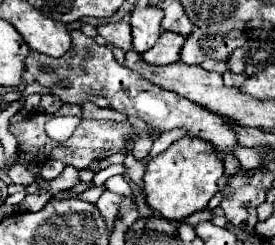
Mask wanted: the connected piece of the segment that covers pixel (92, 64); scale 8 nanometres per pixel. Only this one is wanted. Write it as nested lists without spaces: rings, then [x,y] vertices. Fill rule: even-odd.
[[[73,30],[71,38],[73,38],[73,46],[67,52],[67,56],[61,56],[55,60],[31,50],[27,58],[27,76],[45,88],[51,88],[53,94],[59,96],[63,102],[81,104],[89,100],[101,108],[113,108],[127,116],[137,116],[143,122],[147,122],[151,128],[155,128],[157,132],[169,132],[173,128],[187,128],[189,136],[199,136],[225,152],[231,152],[233,148],[237,148],[235,132],[231,130],[225,118],[215,116],[207,112],[205,108],[199,108],[199,104],[193,104],[191,100],[185,100],[183,96],[175,92],[163,90],[157,84],[139,76],[137,72],[125,68],[123,64],[115,60],[109,46],[99,46],[93,38],[85,36],[81,30]],[[39,64],[51,66],[51,72],[41,72]],[[63,78],[71,82],[69,88],[57,86],[57,82]]]

